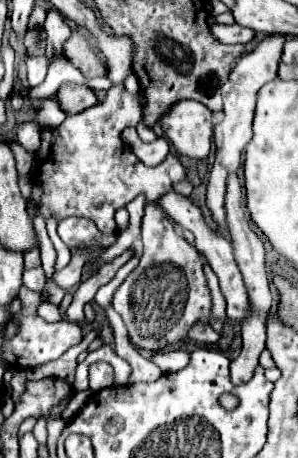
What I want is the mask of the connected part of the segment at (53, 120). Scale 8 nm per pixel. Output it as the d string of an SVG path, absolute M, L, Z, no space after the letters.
M54 96L40 102L40 106L38 106L38 124L42 128L57 128L64 122L65 118L66 112L60 108L60 104Z

